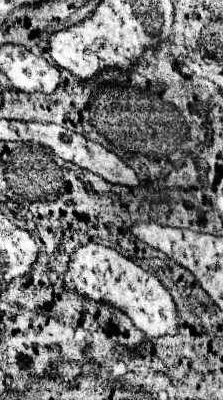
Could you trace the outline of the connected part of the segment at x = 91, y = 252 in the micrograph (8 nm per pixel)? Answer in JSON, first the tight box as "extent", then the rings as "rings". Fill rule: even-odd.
{"extent":[63,243,179,341],"rings":[[[87,243],[77,247],[69,259],[69,269],[65,273],[63,287],[77,291],[87,301],[117,307],[133,321],[137,329],[145,333],[146,341],[153,337],[179,333],[179,313],[169,289],[153,273],[141,269],[131,259],[105,245]]]}

